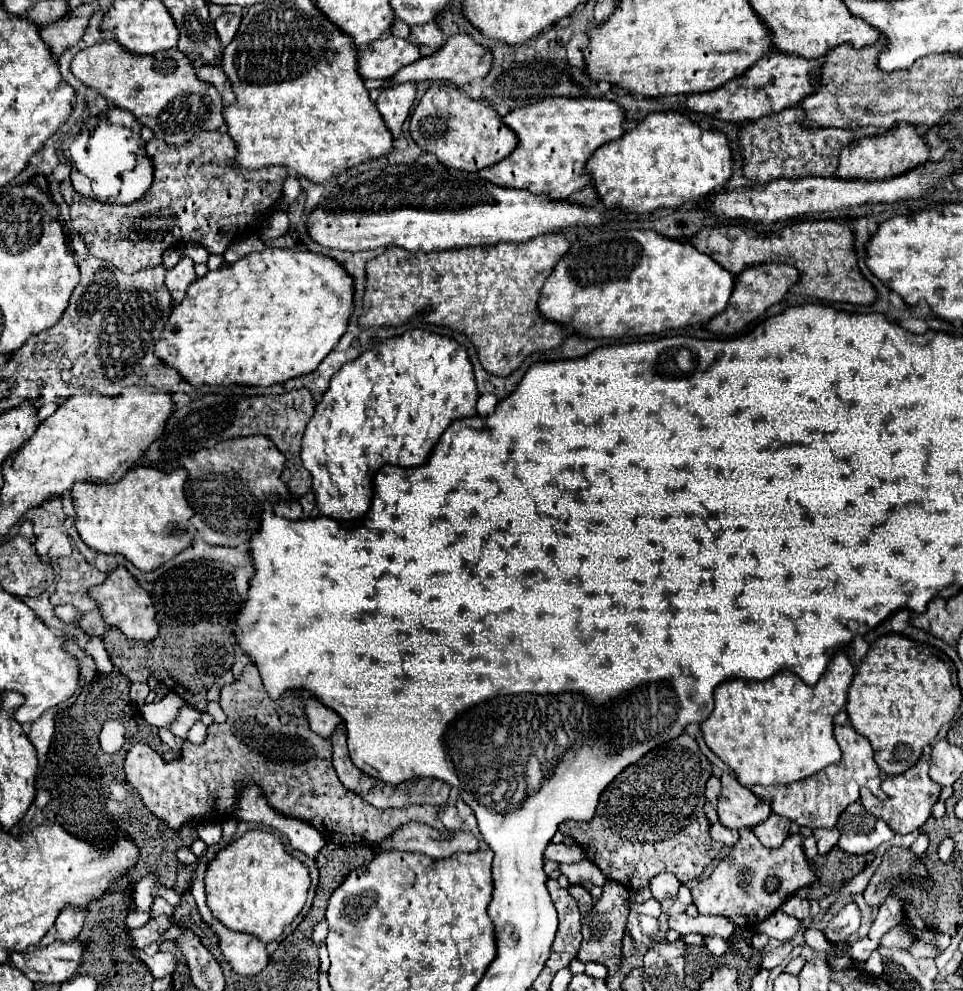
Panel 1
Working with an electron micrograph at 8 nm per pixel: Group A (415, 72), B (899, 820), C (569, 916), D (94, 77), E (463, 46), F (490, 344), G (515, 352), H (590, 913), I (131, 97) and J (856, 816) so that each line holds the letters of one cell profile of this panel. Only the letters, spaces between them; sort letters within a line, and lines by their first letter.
A E
B
C
D I
F G
H
J

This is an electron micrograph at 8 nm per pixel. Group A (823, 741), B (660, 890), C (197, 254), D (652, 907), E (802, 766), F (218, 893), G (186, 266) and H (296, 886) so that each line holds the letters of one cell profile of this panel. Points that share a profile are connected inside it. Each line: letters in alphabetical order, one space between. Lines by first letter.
A E
B
C
D
F H
G

